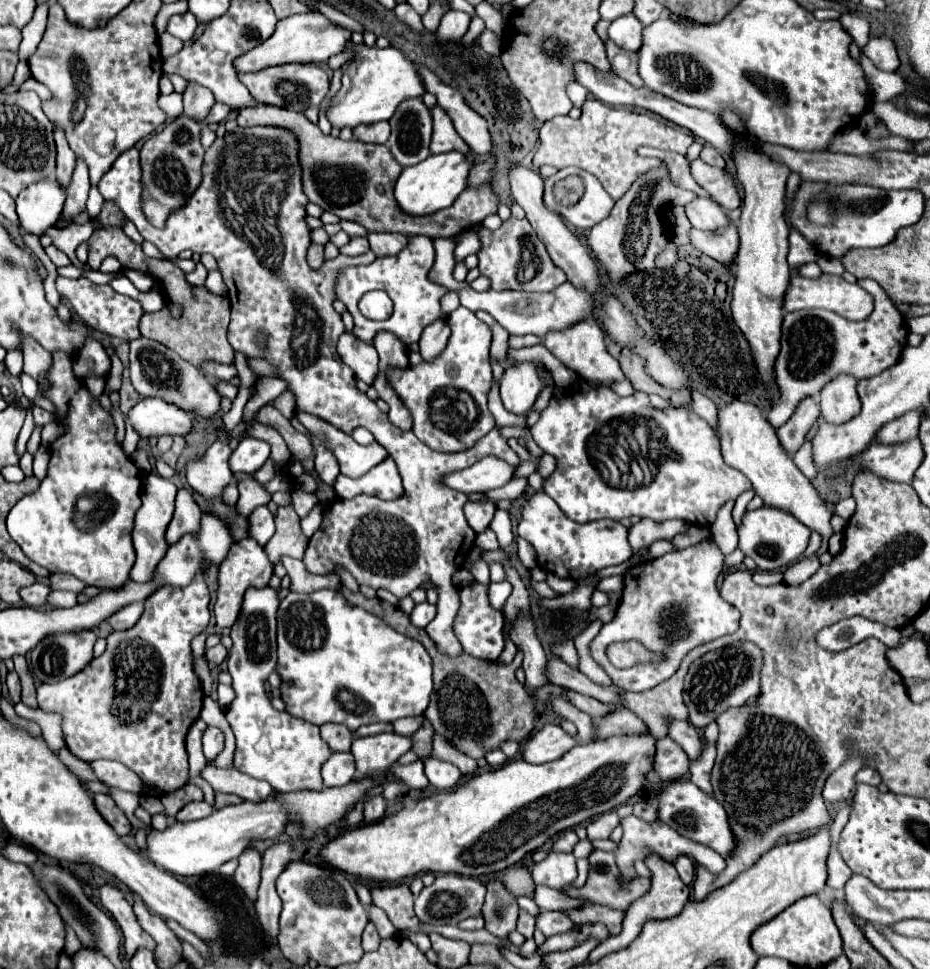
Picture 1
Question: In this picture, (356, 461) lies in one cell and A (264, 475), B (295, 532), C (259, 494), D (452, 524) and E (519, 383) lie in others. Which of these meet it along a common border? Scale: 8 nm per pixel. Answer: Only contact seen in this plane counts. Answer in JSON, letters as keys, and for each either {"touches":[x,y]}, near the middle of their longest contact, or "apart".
{"A":"apart","B":"apart","C":"apart","D":{"touches":[324,421]},"E":"apart"}

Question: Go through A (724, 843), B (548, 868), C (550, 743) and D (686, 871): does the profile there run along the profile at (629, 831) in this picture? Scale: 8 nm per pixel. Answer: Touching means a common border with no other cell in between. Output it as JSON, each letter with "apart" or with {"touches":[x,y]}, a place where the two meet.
{"A":{"touches":[691,839]},"B":"apart","C":"apart","D":{"touches":[688,857]}}

